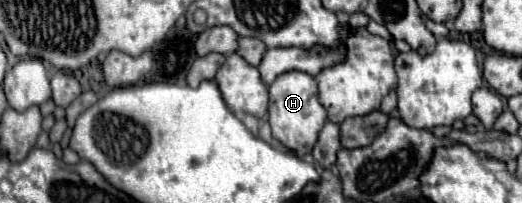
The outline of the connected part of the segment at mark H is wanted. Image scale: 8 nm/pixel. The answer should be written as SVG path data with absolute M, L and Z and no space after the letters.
M287 71L269 85L269 125L273 139L277 139L285 149L299 157L309 155L325 121L327 113L317 99L317 83L311 75L301 71Z

